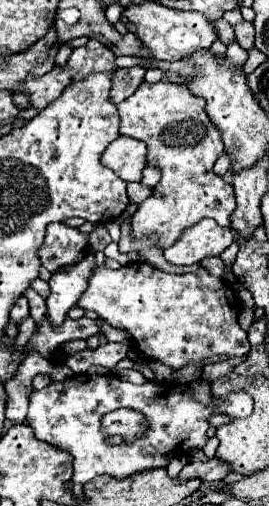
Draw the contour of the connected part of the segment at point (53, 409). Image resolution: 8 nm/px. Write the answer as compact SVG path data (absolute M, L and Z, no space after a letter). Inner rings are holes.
M79 374L65 382L53 382L43 390L35 390L29 398L27 424L39 440L73 456L71 480L75 484L87 484L101 474L123 480L145 470L167 468L175 452L187 454L191 450L201 450L207 444L209 416L227 414L231 418L247 418L253 412L253 398L243 390L231 392L225 398L211 396L211 400L213 408L197 402L183 386L173 386L173 392L167 392L155 382L131 384L115 374ZM117 408L135 408L141 412L147 420L149 432L145 432L141 440L133 440L133 444L121 442L113 446L109 436L101 432L101 418Z

